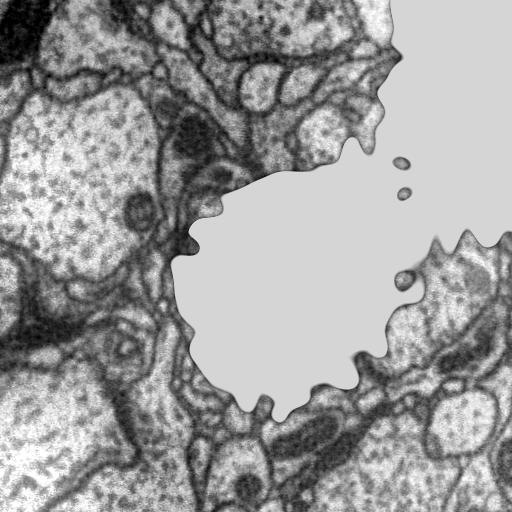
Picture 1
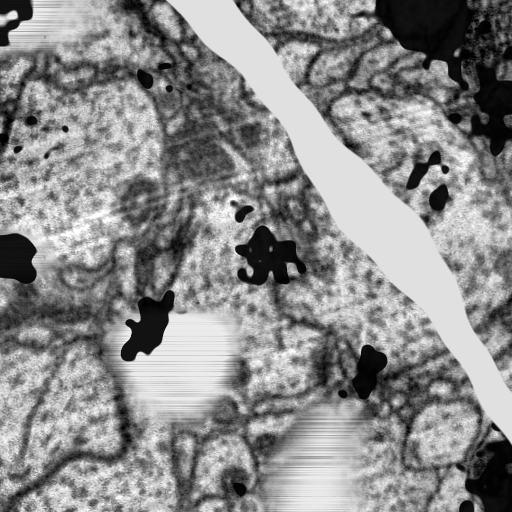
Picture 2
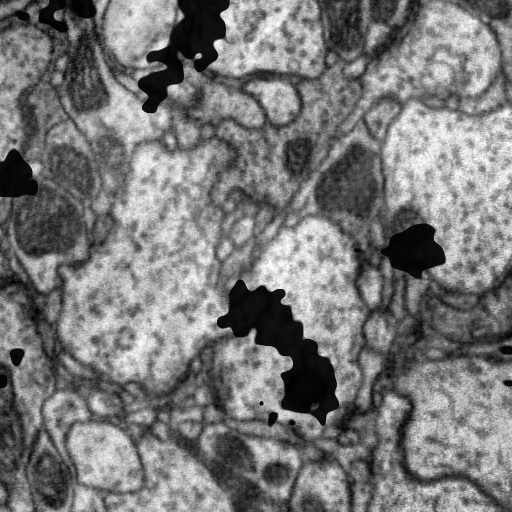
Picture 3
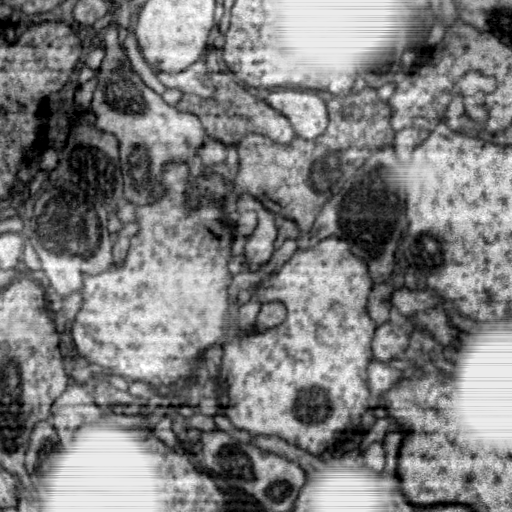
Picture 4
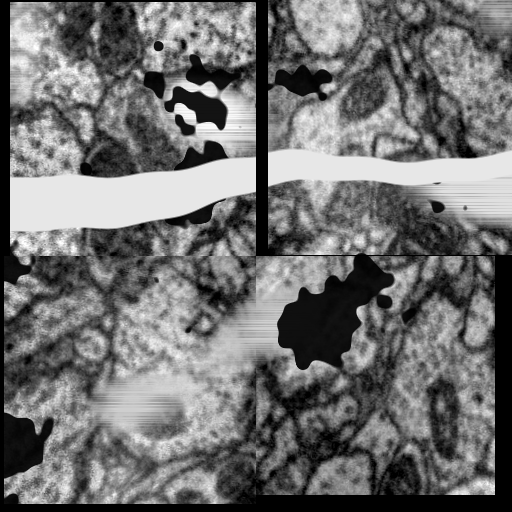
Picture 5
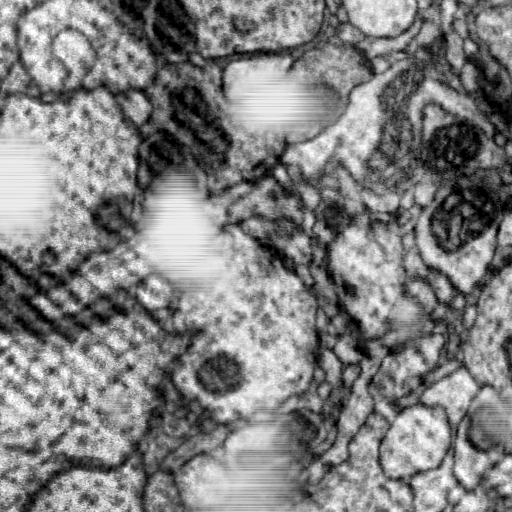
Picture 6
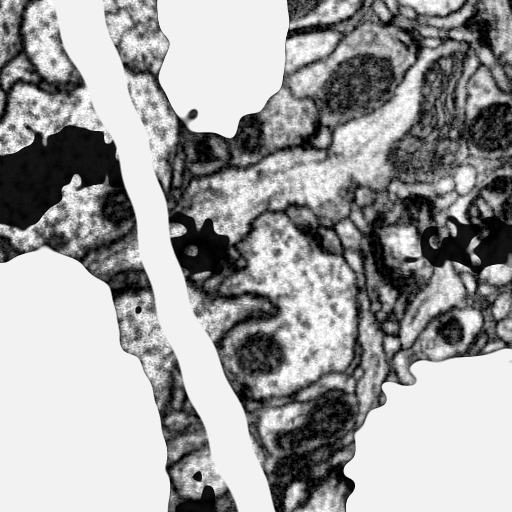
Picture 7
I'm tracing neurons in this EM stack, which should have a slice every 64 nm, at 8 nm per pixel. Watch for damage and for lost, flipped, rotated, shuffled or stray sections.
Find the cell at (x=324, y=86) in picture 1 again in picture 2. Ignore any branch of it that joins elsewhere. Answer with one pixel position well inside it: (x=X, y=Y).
(x=379, y=60)

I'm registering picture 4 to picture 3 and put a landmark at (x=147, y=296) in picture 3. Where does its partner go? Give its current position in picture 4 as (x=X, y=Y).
(x=161, y=300)

